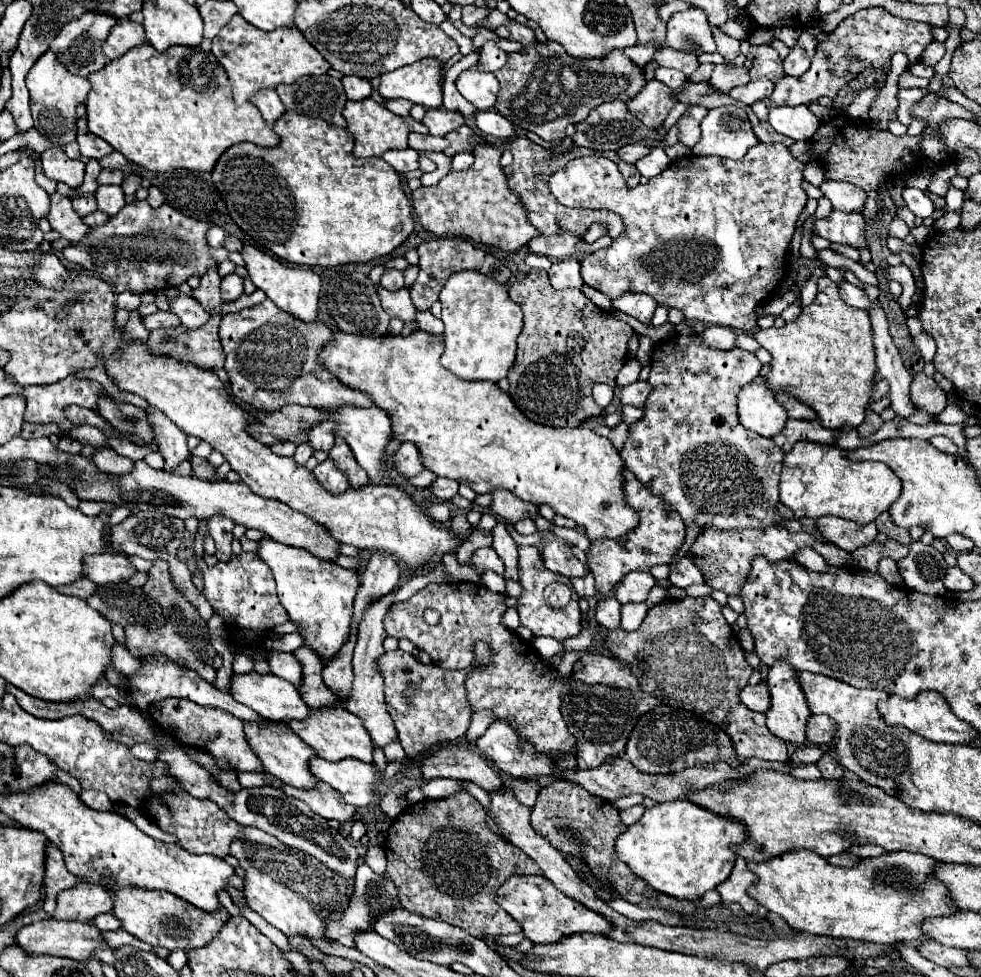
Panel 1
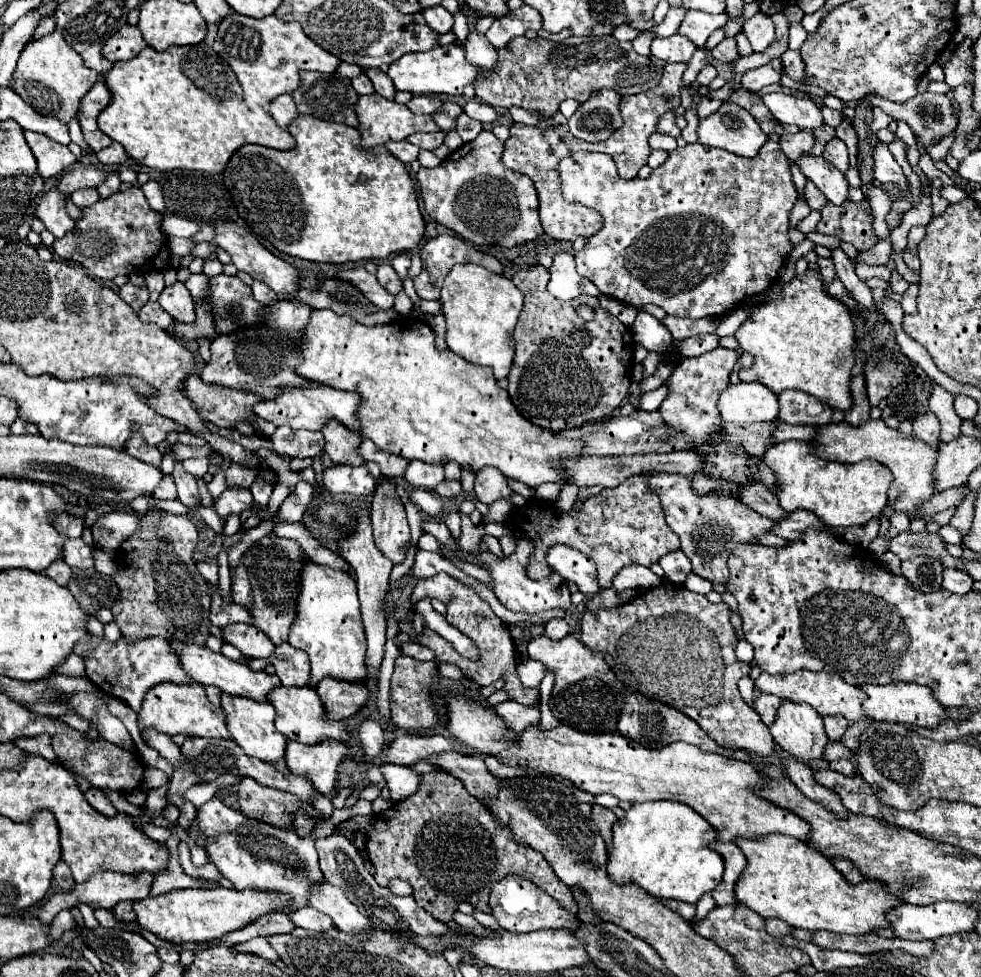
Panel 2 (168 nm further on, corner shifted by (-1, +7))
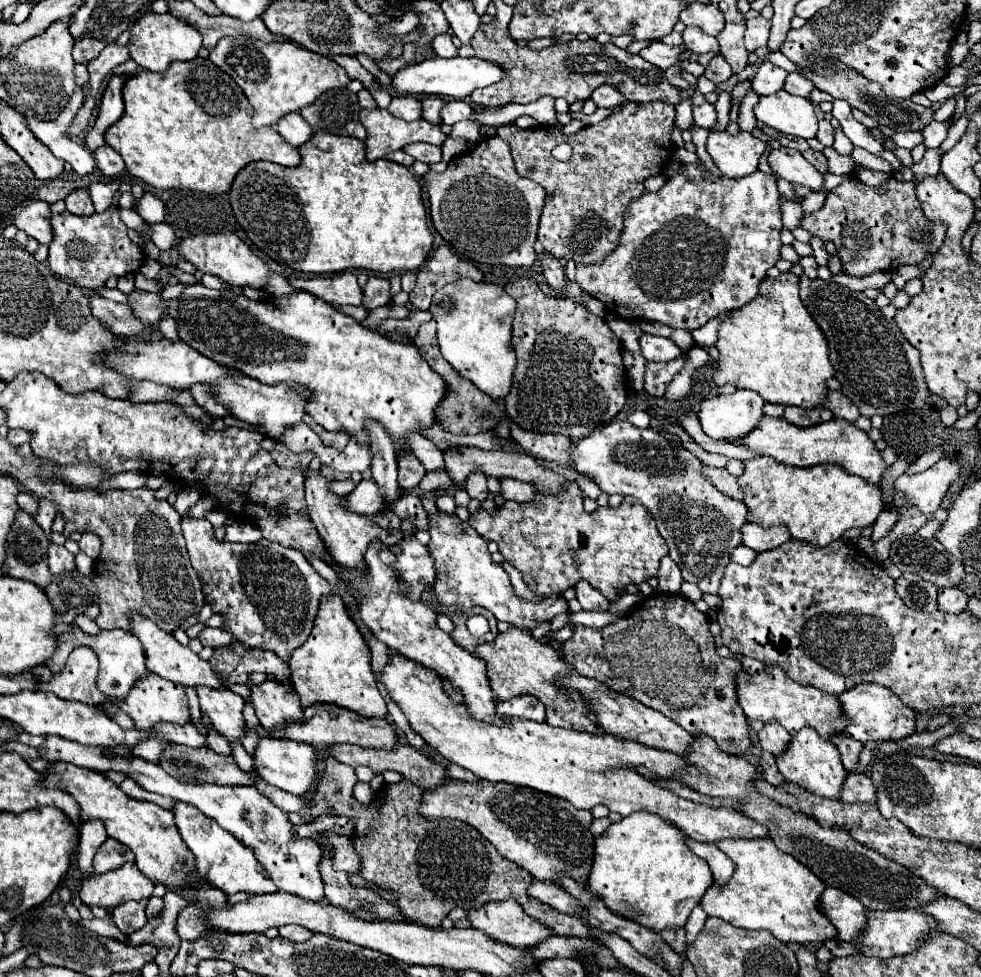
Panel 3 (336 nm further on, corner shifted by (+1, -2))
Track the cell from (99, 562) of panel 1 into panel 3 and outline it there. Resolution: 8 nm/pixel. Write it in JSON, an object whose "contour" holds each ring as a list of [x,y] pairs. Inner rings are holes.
{"contour":[[[50,544],[50,550],[48,550],[48,568],[50,568],[52,574],[72,572],[74,570],[74,554],[70,554],[60,544]]]}

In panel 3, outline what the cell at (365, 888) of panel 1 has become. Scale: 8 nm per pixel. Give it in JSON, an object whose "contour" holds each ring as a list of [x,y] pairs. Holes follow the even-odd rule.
{"contour":[[[294,924],[292,926],[282,926],[282,928],[278,928],[278,932],[280,932],[282,938],[286,938],[290,942],[306,942],[312,936],[312,932],[308,932],[306,928],[294,926]]]}

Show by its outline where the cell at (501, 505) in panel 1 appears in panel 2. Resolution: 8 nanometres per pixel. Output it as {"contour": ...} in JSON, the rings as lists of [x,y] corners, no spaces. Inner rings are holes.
{"contour":[[[486,467],[482,471],[478,471],[476,475],[476,485],[474,485],[474,493],[478,497],[478,501],[492,505],[494,501],[510,501],[512,497],[512,489],[508,487],[508,479],[500,475],[500,471],[494,471],[494,467]]]}

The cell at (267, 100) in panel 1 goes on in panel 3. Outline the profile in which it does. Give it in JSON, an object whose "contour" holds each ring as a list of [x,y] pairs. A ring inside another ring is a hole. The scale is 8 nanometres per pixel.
{"contour":[[[296,112],[296,114],[288,114],[284,116],[284,120],[280,120],[280,124],[276,124],[274,128],[286,142],[290,142],[294,148],[302,146],[304,142],[310,140],[310,136],[314,134],[314,128]]]}

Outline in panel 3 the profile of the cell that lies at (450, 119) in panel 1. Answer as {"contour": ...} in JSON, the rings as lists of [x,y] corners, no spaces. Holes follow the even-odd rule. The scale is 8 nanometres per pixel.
{"contour":[[[398,94],[398,96],[392,98],[392,102],[388,104],[386,110],[392,116],[396,116],[396,118],[402,118],[406,122],[412,122],[412,120],[420,120],[422,104],[414,96],[402,96],[402,94]]]}

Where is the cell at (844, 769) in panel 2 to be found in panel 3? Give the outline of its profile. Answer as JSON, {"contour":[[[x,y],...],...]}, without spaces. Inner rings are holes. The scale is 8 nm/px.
{"contour":[[[848,774],[848,780],[844,782],[842,802],[876,804],[876,788],[874,788],[872,780],[866,774]]]}

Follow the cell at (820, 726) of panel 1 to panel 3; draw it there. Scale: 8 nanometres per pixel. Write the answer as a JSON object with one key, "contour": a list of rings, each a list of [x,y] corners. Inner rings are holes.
{"contour":[[[836,732],[830,736],[830,742],[840,750],[840,756],[842,756],[842,764],[846,770],[854,772],[856,766],[858,766],[858,756],[860,756],[860,750],[864,748],[864,744],[860,744],[858,740],[852,740],[850,736],[844,736],[842,732]]]}

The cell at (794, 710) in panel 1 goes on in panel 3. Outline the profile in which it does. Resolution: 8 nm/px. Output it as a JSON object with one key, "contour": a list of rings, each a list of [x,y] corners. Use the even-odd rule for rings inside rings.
{"contour":[[[802,728],[798,732],[798,736],[792,738],[792,742],[788,744],[788,752],[784,752],[784,756],[778,756],[776,762],[778,762],[778,770],[782,772],[786,782],[798,784],[800,788],[804,788],[816,796],[822,796],[822,798],[830,798],[830,800],[840,798],[840,790],[842,790],[842,784],[844,784],[848,772],[842,766],[838,748],[830,740],[822,740],[812,728]]]}

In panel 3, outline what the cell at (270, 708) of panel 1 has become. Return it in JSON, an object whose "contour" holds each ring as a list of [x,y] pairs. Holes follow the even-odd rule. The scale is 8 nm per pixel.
{"contour":[[[130,612],[128,614],[130,620],[130,628],[132,634],[140,640],[142,648],[144,648],[144,656],[146,656],[146,668],[154,674],[158,674],[160,678],[172,680],[174,684],[182,684],[182,686],[208,686],[208,688],[222,688],[222,680],[216,676],[216,672],[212,672],[210,664],[206,660],[200,660],[198,654],[194,654],[188,646],[182,646],[172,634],[160,630],[152,620],[140,616],[138,612]]]}

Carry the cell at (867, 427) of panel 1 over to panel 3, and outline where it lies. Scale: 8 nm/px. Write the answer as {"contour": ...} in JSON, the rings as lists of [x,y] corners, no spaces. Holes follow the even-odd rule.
{"contour":[[[828,392],[826,394],[826,400],[822,402],[824,408],[828,408],[836,418],[844,418],[848,422],[854,422],[860,412],[856,406],[850,404],[850,400],[846,396],[842,396],[842,392]]]}

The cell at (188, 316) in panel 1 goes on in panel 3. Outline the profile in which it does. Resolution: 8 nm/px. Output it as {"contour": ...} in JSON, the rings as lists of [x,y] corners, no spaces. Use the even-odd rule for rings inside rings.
{"contour":[[[132,290],[128,294],[128,302],[132,308],[132,314],[142,322],[142,324],[158,324],[160,318],[164,316],[164,300],[158,294],[144,292],[144,290]]]}

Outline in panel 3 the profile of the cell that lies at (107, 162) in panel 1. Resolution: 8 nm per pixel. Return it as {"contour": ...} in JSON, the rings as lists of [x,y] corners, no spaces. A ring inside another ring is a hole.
{"contour":[[[108,144],[100,146],[94,152],[94,158],[96,158],[96,164],[98,164],[98,168],[102,170],[104,176],[116,176],[124,170],[124,162],[122,162],[120,154],[116,154],[116,150],[110,148]]]}

